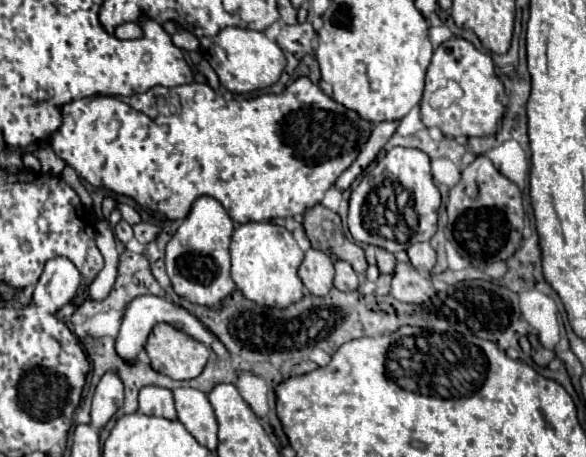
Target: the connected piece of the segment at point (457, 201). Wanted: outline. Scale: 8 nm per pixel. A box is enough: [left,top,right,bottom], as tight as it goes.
[446,155,524,263]

